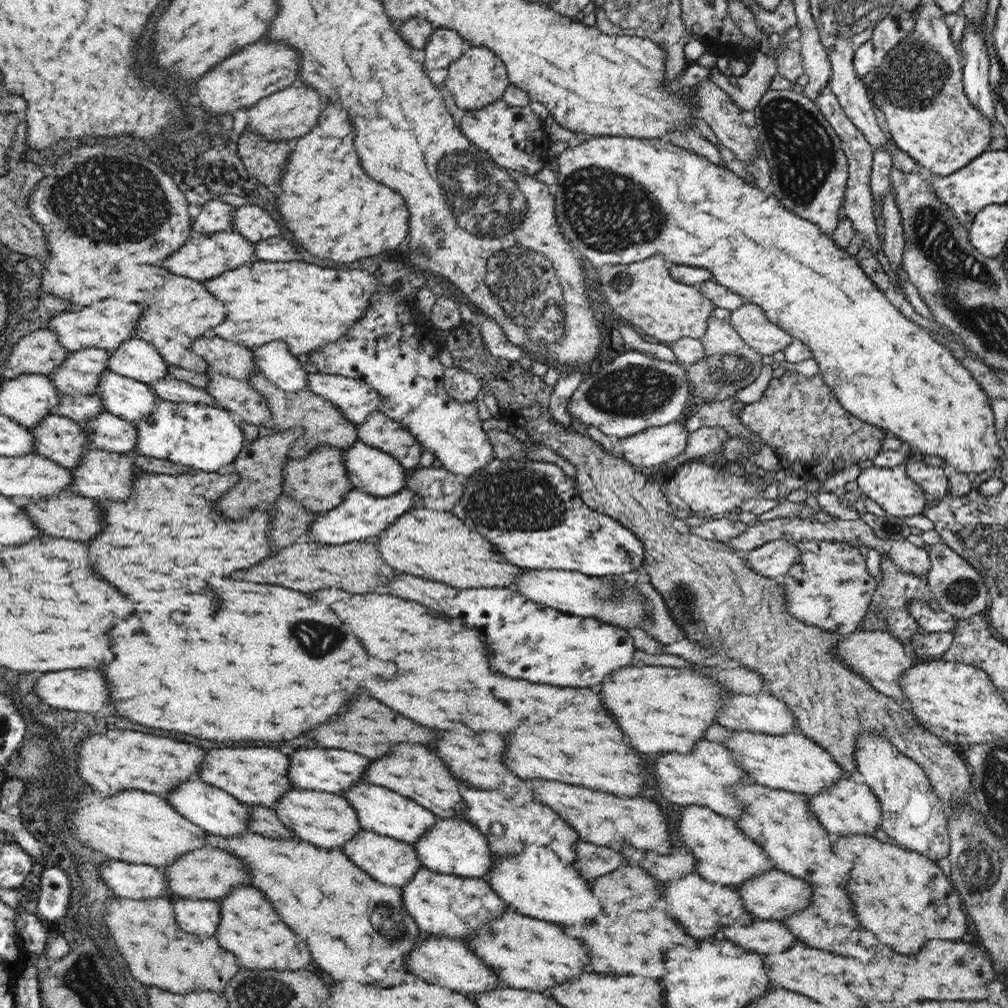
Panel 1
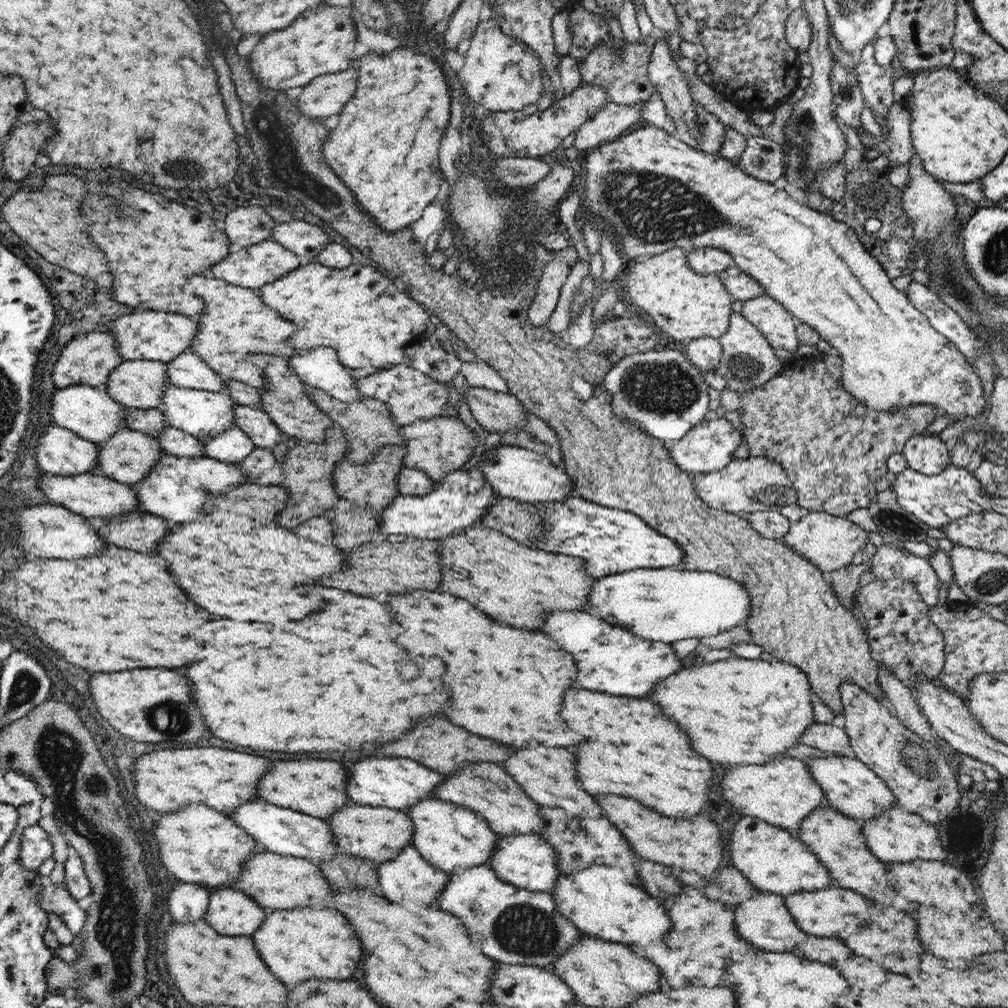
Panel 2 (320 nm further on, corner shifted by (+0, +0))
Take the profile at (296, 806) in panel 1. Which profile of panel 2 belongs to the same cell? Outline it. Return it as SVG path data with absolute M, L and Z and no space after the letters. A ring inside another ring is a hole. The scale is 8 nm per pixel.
M350 802L326 818L326 822L330 825L340 850L371 860L376 865L386 863L387 860L394 860L405 847L413 842L413 820L401 810Z

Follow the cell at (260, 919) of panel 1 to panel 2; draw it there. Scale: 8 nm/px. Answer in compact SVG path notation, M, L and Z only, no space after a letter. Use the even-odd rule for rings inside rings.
M294 908L294 910L266 910L266 924L252 936L256 950L262 952L262 960L270 964L270 972L278 976L284 984L302 984L310 978L320 980L348 980L360 970L362 944L354 932L350 932L350 922L334 909Z

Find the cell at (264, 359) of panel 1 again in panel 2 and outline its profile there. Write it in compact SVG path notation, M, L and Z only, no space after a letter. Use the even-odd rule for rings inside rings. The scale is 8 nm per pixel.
M334 348L300 350L288 362L306 386L324 390L341 402L363 398L358 394L357 380L346 370Z

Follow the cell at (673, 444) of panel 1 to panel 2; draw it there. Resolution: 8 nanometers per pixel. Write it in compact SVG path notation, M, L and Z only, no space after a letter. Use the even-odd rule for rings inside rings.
M715 416L705 419L697 427L684 435L680 440L667 443L665 446L669 450L670 457L686 472L694 475L719 471L727 464L730 464L736 449L742 445L743 433L732 422L725 419L718 419Z

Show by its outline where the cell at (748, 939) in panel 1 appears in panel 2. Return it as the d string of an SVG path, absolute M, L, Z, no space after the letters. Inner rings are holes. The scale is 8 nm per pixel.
M808 935L806 942L797 946L796 953L816 962L832 962L837 958L850 958L854 955L851 948L848 948L841 940L813 935Z

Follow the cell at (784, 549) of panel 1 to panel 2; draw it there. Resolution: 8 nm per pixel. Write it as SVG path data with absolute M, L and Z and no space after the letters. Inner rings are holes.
M809 511L801 520L792 523L789 531L783 536L782 542L800 556L810 560L818 570L825 575L848 566L856 552L863 549L869 541L876 540L870 532L863 530L860 526L850 522L848 518L834 516L829 512Z

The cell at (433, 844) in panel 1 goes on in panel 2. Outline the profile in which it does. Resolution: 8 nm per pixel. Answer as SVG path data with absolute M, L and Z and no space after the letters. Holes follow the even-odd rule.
M517 834L500 835L488 866L502 881L510 885L528 889L530 892L550 893L557 886L562 874L558 862L557 852L544 837L538 834Z

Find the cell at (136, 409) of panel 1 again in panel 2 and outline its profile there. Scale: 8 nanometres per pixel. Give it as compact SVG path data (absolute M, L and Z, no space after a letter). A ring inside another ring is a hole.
M169 386L162 393L162 405L159 411L162 412L168 427L178 428L202 440L232 428L233 424L236 424L237 406L237 402L226 392L188 390Z

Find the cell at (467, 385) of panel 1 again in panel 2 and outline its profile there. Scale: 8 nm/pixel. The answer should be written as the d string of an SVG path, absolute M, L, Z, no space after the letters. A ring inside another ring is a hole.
M470 387L466 404L474 420L488 433L497 432L502 436L524 427L526 408L511 393Z

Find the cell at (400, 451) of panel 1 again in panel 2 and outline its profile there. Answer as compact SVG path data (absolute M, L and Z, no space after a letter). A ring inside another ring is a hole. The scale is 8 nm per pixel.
M441 415L432 419L423 419L417 423L399 428L403 436L402 447L406 450L404 461L406 467L425 472L433 481L440 480L450 472L457 471L473 458L476 448L474 432L457 417L448 418Z

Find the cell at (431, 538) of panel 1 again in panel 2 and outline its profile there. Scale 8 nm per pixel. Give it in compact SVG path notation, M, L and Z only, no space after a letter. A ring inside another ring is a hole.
M478 524L466 528L465 531L460 534L453 534L452 536L447 536L446 538L438 538L438 541L441 542L441 575L443 578L438 591L470 601L470 604L477 605L484 613L488 614L488 612L490 612L490 617L492 617L493 620L496 620L496 618L498 618L498 622L506 620L506 624L513 625L516 628L536 631L541 630L541 627L544 626L544 620L547 619L546 616L548 616L550 612L556 612L556 610L578 610L591 612L589 594L591 593L592 585L595 583L595 578L587 572L585 569L585 560L580 557L546 552L540 548L530 548L522 544L520 541L506 536L504 533L490 530Z

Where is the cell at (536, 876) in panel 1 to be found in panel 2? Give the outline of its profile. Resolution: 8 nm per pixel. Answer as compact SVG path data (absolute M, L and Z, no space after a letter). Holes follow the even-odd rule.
M576 863L573 872L561 874L550 896L563 916L588 937L629 946L652 944L662 942L673 928L662 902L654 902L654 898L620 868L598 864L586 867Z

